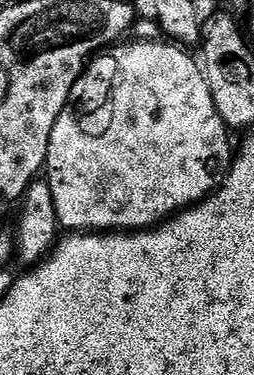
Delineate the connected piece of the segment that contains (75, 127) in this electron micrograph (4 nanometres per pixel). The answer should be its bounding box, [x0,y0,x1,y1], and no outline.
[44,40,231,233]

